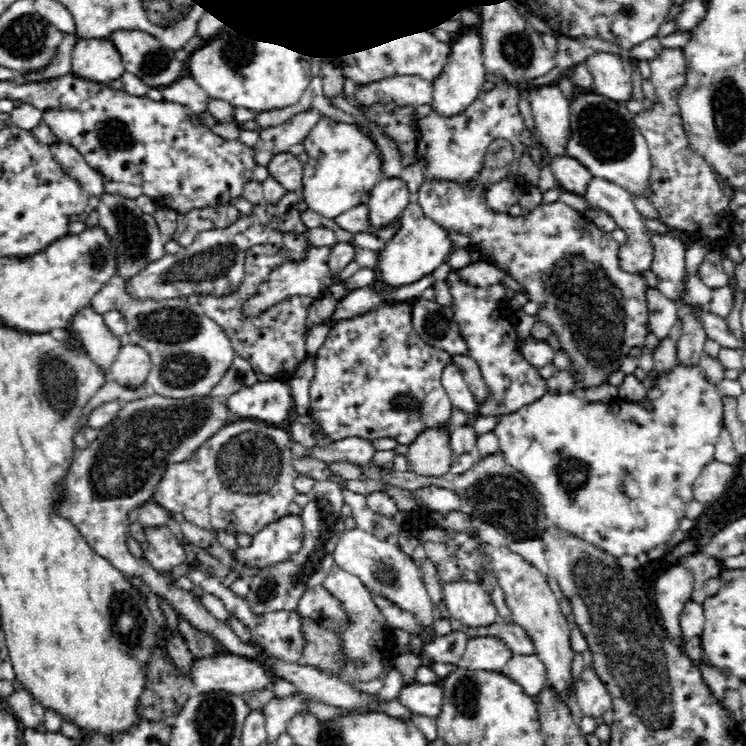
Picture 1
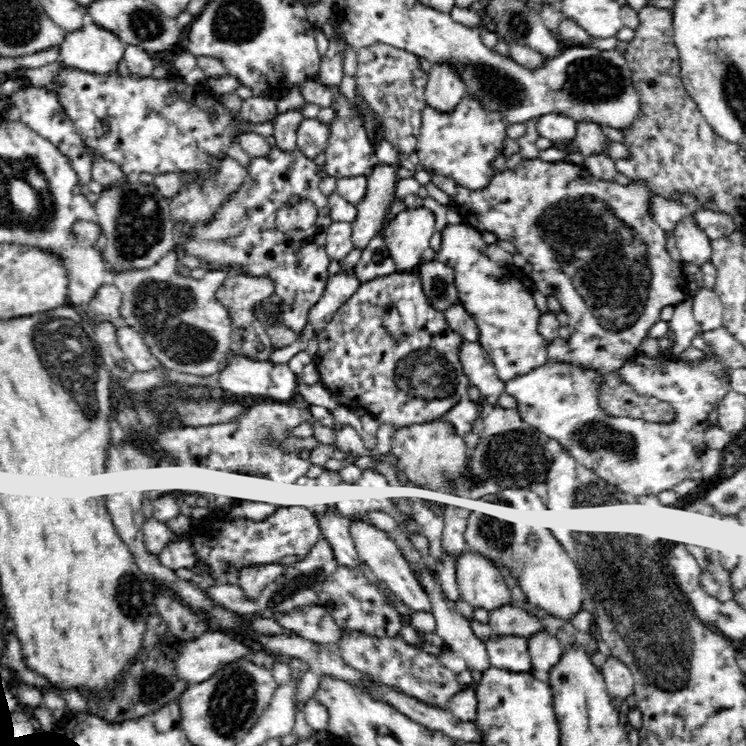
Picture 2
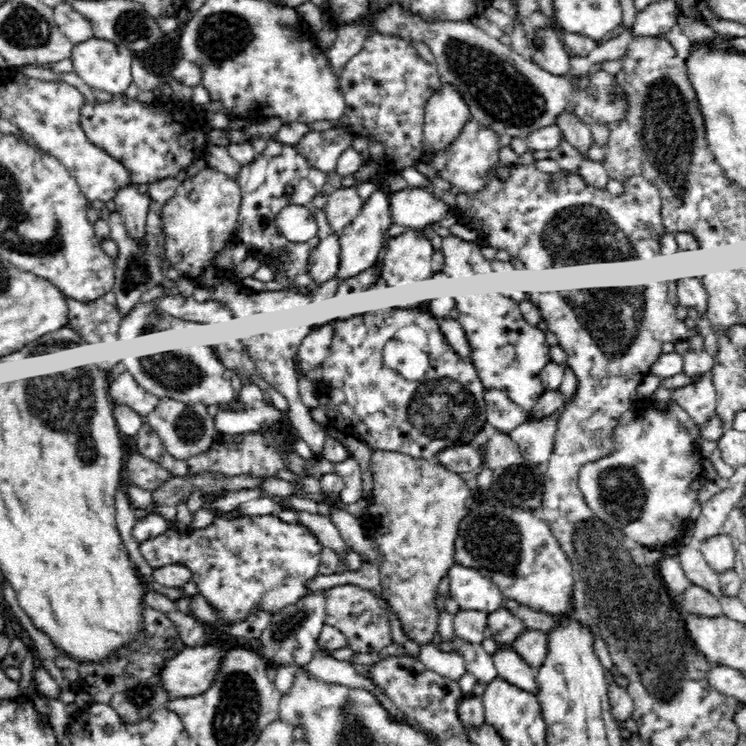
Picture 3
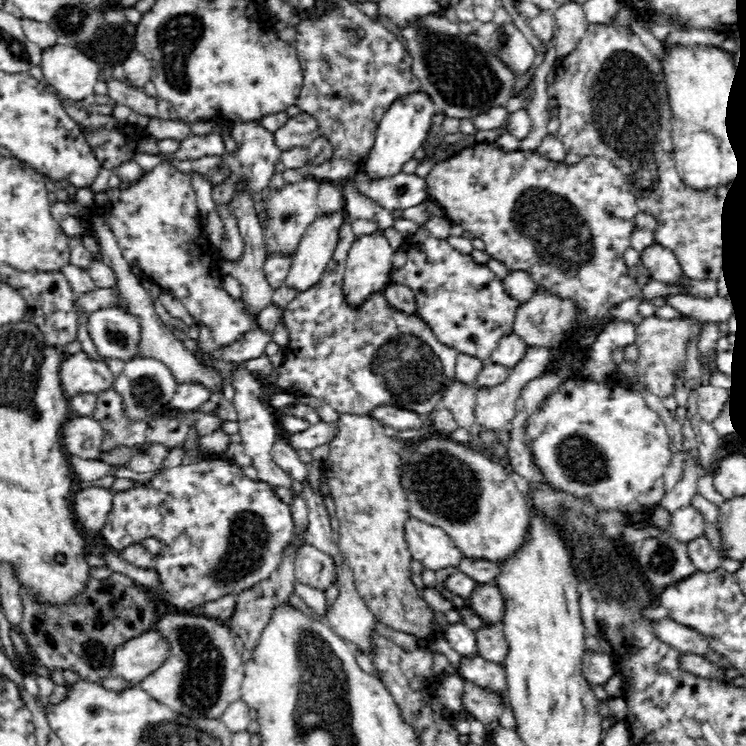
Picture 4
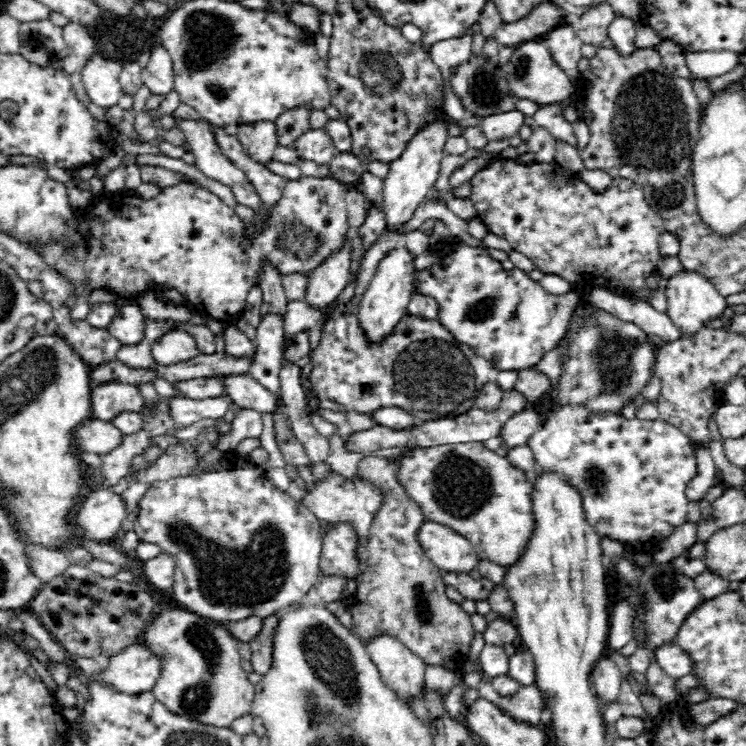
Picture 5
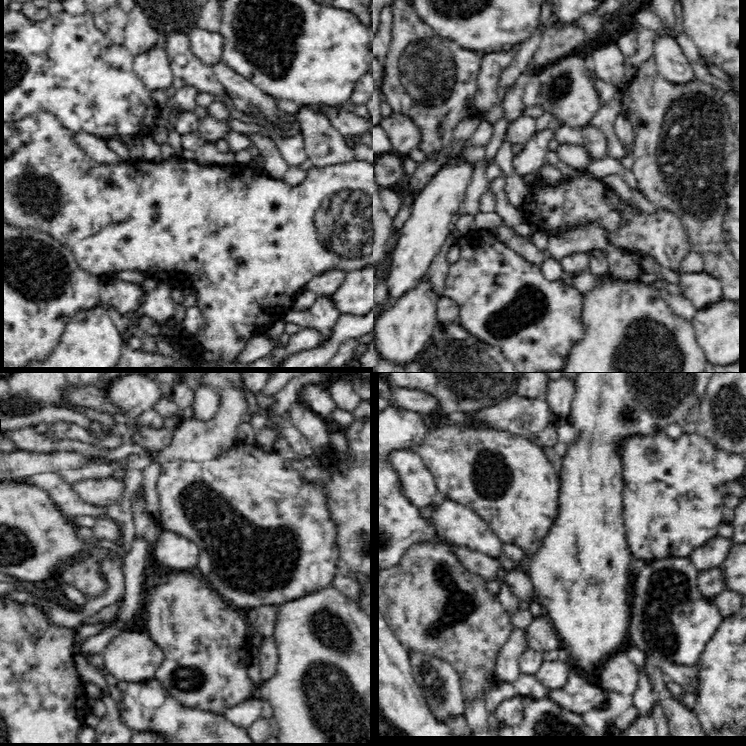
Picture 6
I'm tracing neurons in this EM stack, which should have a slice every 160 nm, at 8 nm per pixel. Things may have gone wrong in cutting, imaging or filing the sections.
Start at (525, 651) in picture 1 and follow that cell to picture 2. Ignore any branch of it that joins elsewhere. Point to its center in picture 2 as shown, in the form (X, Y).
(510, 621)

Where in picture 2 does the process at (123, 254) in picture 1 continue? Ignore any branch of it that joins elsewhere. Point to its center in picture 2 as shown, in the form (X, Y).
(134, 216)

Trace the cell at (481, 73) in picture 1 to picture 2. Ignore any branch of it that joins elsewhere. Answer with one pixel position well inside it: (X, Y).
(443, 91)

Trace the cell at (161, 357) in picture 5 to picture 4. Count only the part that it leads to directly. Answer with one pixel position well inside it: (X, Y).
(156, 341)

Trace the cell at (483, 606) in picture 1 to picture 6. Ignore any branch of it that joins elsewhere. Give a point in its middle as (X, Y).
(456, 522)

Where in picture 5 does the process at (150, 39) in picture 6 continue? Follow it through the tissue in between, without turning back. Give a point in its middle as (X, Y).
(81, 48)

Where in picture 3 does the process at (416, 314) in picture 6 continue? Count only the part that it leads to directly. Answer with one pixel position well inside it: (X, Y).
(407, 267)

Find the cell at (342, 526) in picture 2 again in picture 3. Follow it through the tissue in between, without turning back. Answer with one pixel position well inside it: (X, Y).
(323, 529)

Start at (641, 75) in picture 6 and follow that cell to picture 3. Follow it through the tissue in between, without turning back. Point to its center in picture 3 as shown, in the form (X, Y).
(663, 137)

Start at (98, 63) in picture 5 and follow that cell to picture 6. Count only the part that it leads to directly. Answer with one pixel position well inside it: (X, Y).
(154, 69)

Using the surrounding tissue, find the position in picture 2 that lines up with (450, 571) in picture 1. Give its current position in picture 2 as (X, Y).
(471, 555)

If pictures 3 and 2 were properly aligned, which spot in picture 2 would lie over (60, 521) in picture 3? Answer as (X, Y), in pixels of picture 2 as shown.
(59, 503)

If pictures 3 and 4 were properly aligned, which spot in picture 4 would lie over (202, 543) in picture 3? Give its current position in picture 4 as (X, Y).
(165, 508)

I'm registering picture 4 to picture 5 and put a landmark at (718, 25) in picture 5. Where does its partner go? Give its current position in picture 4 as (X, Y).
(686, 9)

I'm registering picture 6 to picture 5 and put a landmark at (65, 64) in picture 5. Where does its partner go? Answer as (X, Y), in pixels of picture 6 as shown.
(127, 37)

